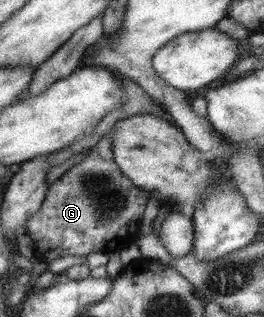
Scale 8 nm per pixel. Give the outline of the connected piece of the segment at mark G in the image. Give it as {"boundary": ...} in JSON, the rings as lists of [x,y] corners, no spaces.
{"boundary":[[[111,128],[87,150],[82,160],[47,186],[40,208],[25,222],[25,232],[33,241],[38,260],[49,263],[66,255],[119,252],[137,239],[150,194],[122,175],[113,161],[110,135]]]}

